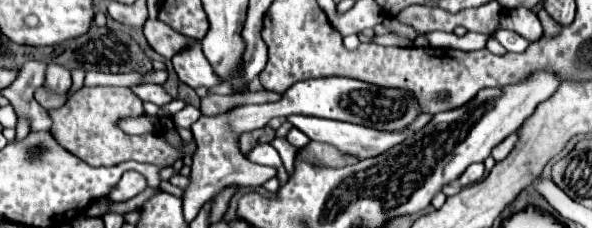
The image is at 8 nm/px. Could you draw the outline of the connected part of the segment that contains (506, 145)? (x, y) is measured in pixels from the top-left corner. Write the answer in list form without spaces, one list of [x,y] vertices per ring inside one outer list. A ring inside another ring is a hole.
[[[513,133],[513,135],[509,135],[505,141],[501,141],[501,143],[493,149],[493,153],[491,153],[493,159],[495,159],[495,161],[503,161],[503,159],[511,153],[511,149],[515,147],[515,141],[517,141],[517,139],[519,139],[519,135]]]

